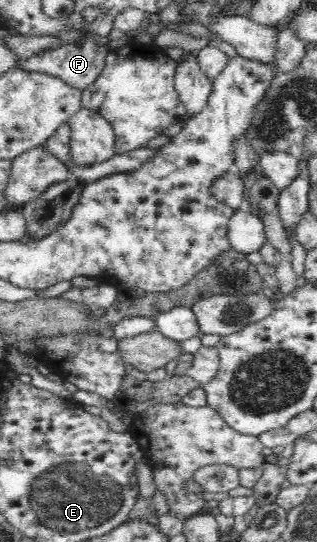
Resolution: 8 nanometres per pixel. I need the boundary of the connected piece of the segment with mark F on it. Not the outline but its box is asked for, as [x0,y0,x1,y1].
[20,38,109,92]

